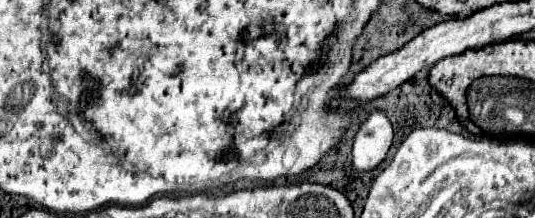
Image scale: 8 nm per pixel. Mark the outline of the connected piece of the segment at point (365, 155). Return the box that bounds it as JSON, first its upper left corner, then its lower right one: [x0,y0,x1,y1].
[352,111,394,171]

